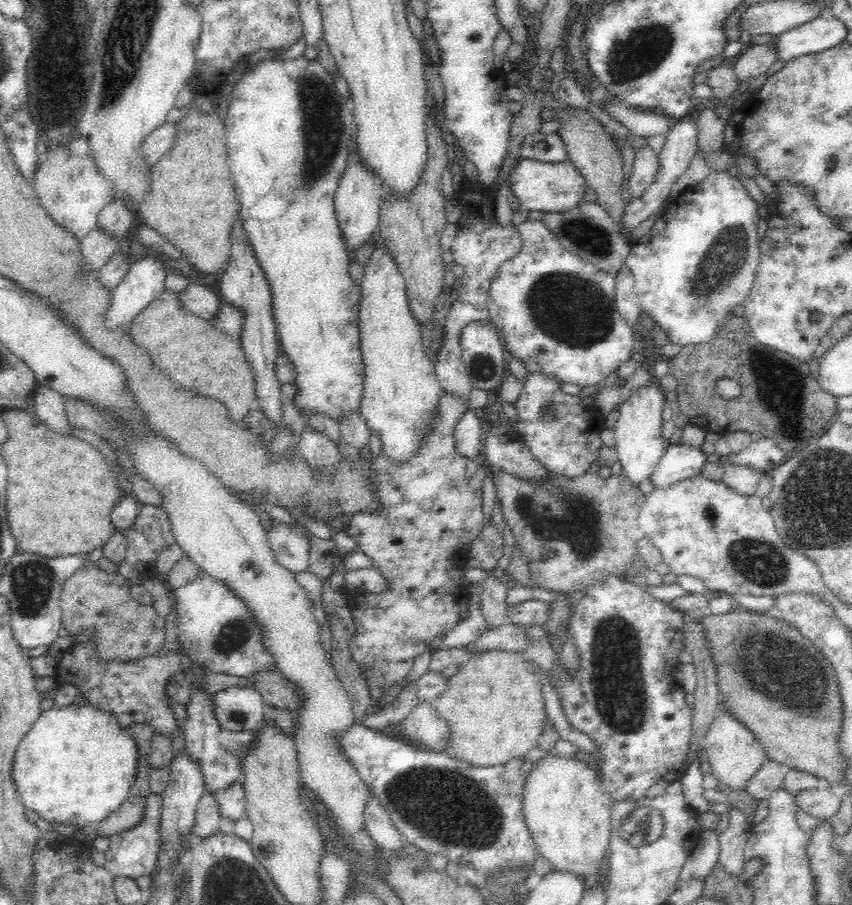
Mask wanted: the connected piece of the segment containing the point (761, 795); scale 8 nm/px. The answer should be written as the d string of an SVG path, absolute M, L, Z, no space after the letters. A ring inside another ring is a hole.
M766 760L759 772L747 783L745 792L756 801L768 799L778 788L783 786L785 774L778 762Z

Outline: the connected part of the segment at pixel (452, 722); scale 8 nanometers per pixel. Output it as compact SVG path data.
M488 650L480 654L475 653L472 658L468 658L464 664L459 665L457 672L450 676L450 678L447 678L444 692L440 692L437 698L432 702L432 705L436 707L440 716L445 718L448 725L450 735L448 750L453 753L457 759L476 767L494 767L507 764L510 760L521 759L523 755L529 753L534 746L537 746L538 739L543 733L543 728L548 720L547 714L545 713L543 684L539 677L541 674L542 671L539 666L533 662L533 660L527 658L526 654L523 652L512 652L510 650Z

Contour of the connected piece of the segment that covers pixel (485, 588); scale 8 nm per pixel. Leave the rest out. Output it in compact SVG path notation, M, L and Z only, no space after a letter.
M488 577L478 582L480 585L480 611L485 618L487 628L498 628L509 622L506 593L509 589L497 577Z

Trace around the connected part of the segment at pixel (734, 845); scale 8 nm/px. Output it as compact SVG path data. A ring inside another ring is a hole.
M736 807L728 814L728 828L719 834L719 863L731 876L740 876L743 871L743 852L751 825L747 817Z

